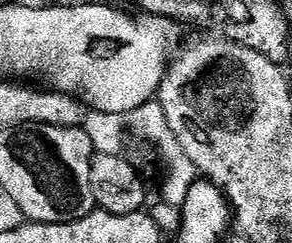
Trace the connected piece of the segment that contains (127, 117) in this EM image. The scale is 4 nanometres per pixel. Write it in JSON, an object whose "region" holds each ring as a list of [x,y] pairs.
{"region":[[[151,100],[143,107],[139,107],[135,111],[126,114],[98,113],[96,111],[86,112],[83,128],[86,135],[91,139],[94,150],[97,153],[122,154],[127,139],[125,121],[139,136],[147,139],[161,149],[161,157],[167,165],[161,199],[167,203],[174,204],[175,206],[184,206],[187,199],[187,193],[197,180],[199,174],[197,168],[191,163],[191,159],[187,158],[187,153],[183,151],[183,147],[180,146],[179,141],[175,137],[175,133],[171,131],[167,119],[163,115],[163,107],[161,106],[160,100]]]}

